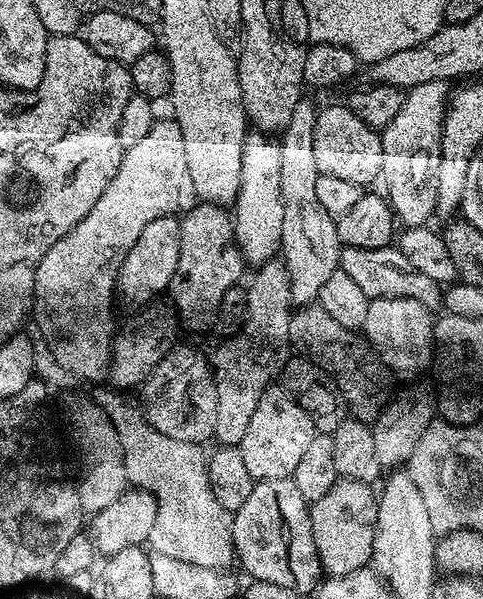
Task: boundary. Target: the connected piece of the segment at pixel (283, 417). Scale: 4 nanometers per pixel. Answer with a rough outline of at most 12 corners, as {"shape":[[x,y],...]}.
{"shape":[[281,383],[260,394],[241,450],[248,474],[288,480],[316,435]]}

